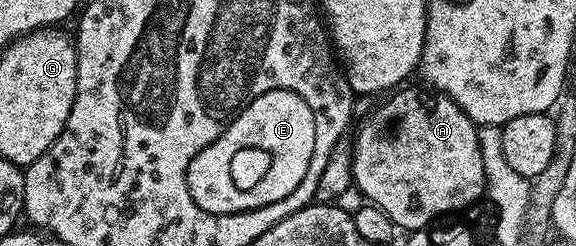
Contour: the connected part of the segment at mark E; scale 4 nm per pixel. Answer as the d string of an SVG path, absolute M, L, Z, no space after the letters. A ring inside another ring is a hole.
M269 93L255 101L237 123L229 125L217 139L211 139L195 153L187 171L187 187L195 203L207 211L207 217L259 217L269 209L293 209L293 195L301 195L301 187L309 181L313 169L313 165L309 165L309 155L319 137L315 135L313 117L303 103L305 99L303 93ZM241 145L265 147L273 161L273 169L265 181L245 195L237 193L235 187L227 187L227 165Z

